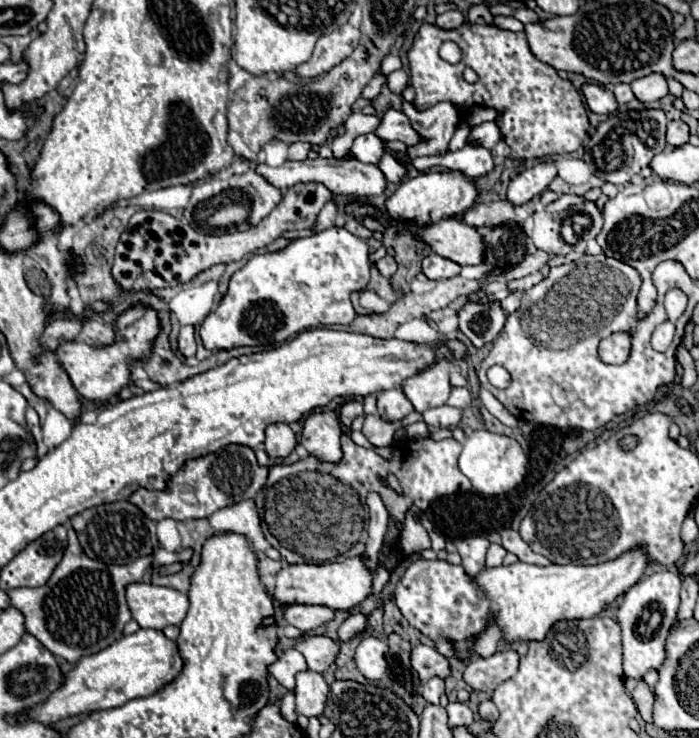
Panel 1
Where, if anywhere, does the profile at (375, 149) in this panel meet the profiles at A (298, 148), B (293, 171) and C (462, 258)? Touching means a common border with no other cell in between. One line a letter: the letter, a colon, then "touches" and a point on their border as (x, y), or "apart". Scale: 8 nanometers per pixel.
A: apart
B: touches (362, 162)
C: apart

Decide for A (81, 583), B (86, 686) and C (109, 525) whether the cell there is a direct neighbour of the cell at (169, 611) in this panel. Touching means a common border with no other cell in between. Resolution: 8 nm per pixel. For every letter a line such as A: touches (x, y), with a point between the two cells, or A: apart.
A: touches (125, 596)
B: touches (150, 628)
C: apart

